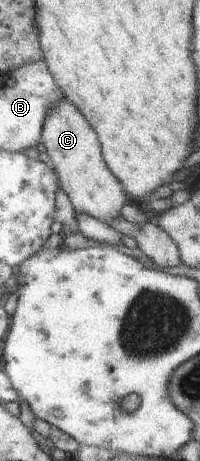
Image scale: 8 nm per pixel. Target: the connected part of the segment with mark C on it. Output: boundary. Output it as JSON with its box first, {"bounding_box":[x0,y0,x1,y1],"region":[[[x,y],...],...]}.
{"bounding_box":[41,95,128,227],"region":[[[65,95],[47,114],[43,122],[41,142],[45,145],[44,158],[58,177],[60,186],[69,197],[75,211],[87,213],[112,227],[120,215],[128,194],[121,182],[111,173],[102,156],[102,147],[92,125],[79,108]]]}

